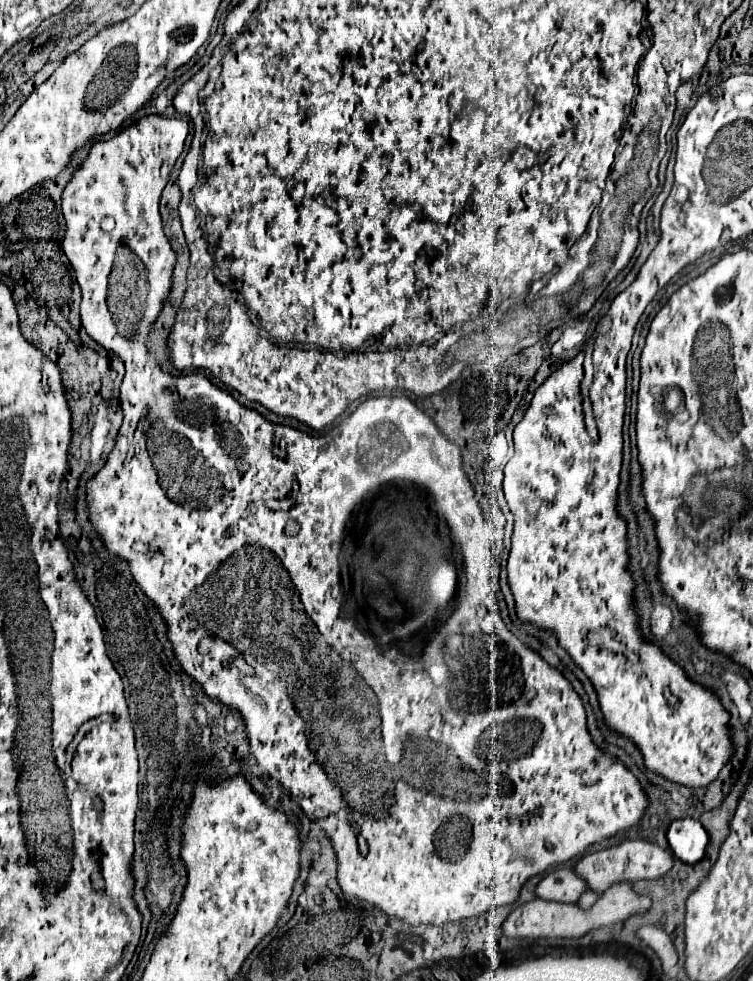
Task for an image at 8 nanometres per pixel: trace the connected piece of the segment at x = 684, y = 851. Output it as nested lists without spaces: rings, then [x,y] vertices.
[[[684,817],[668,825],[666,839],[678,859],[682,859],[684,863],[698,863],[706,853],[708,833],[700,825],[700,821]]]

